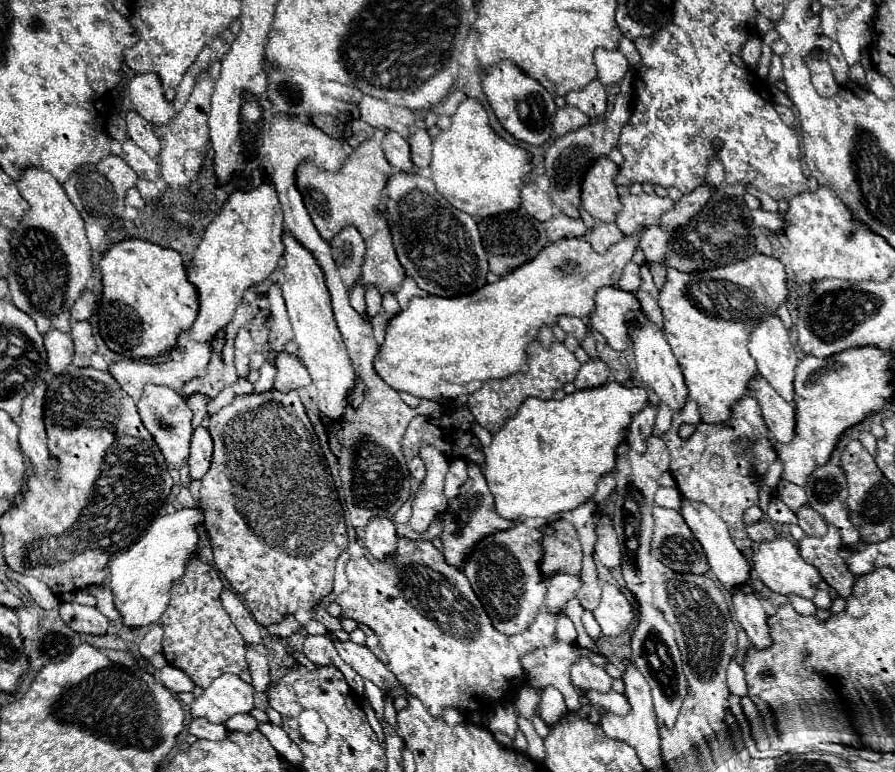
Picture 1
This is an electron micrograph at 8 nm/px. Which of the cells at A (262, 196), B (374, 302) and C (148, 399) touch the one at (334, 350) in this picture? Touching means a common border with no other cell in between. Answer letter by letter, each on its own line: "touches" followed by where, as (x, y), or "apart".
A: touches (284, 250)
B: apart
C: apart

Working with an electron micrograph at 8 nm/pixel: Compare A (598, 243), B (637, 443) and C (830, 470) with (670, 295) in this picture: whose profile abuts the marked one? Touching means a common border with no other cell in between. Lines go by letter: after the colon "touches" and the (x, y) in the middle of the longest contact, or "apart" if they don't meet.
A: apart
B: apart
C: apart

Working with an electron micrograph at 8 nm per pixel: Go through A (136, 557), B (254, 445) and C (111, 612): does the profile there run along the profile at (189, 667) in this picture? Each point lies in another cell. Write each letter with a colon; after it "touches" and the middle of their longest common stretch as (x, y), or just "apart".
A: touches (172, 585)
B: touches (221, 575)
C: apart

